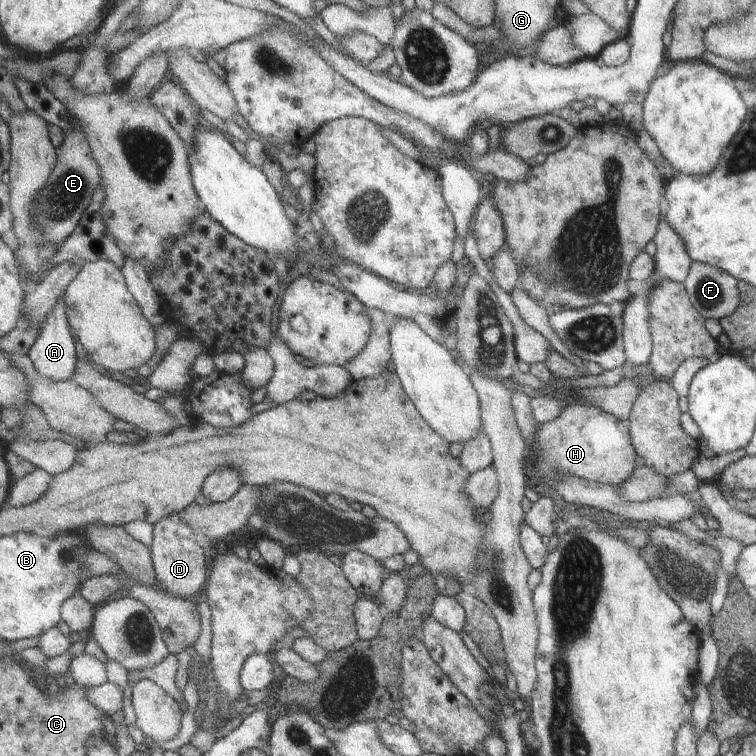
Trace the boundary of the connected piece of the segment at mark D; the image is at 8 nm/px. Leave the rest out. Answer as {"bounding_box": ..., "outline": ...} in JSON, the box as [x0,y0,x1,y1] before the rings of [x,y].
{"bounding_box":[151,513,207,598],"outline":[[[179,513],[165,517],[154,525],[154,543],[151,546],[159,586],[179,598],[193,598],[207,584],[207,558],[204,542],[197,538],[192,528],[179,518]]]}

